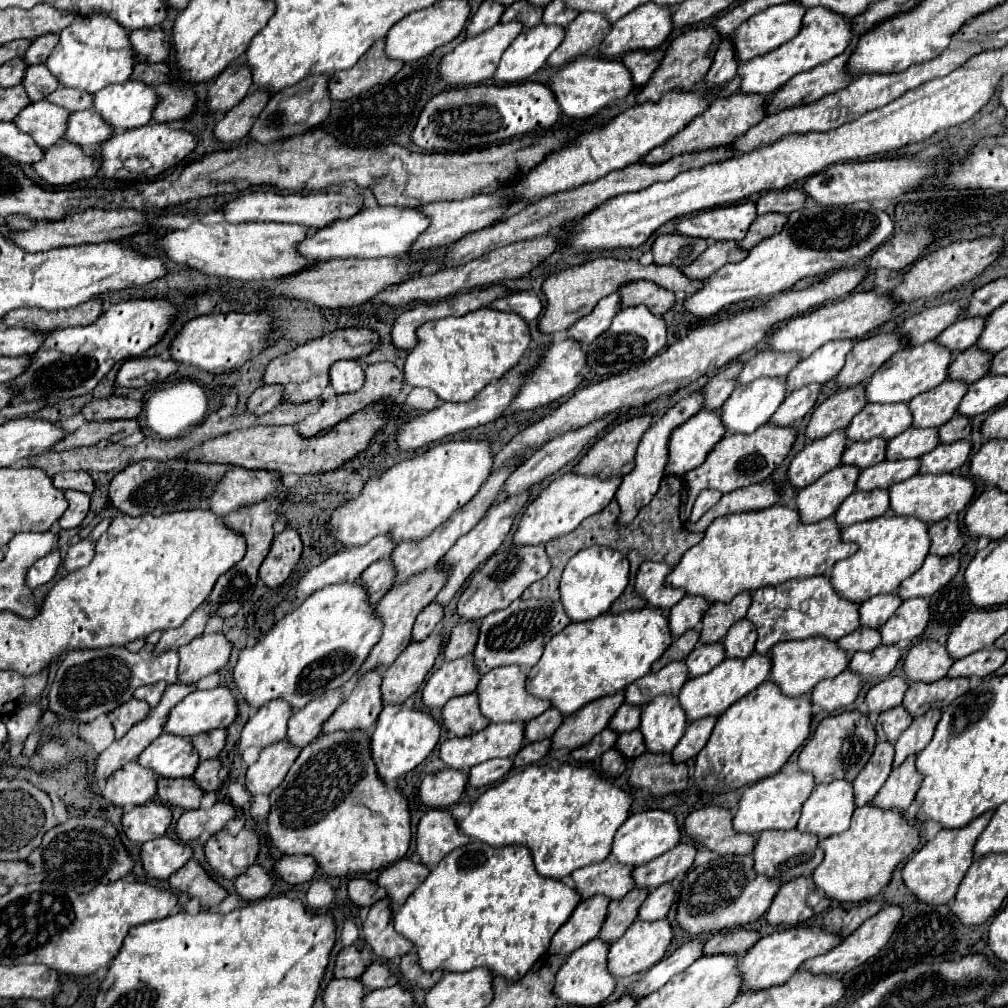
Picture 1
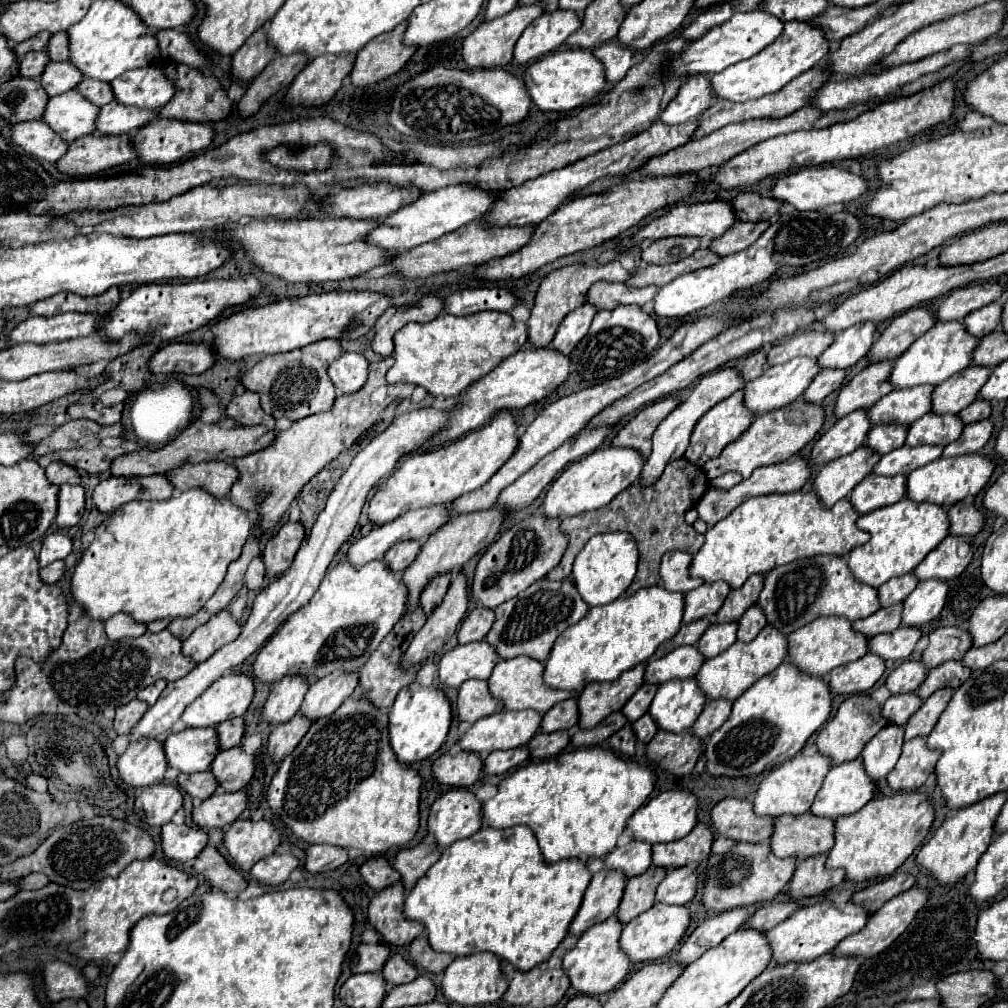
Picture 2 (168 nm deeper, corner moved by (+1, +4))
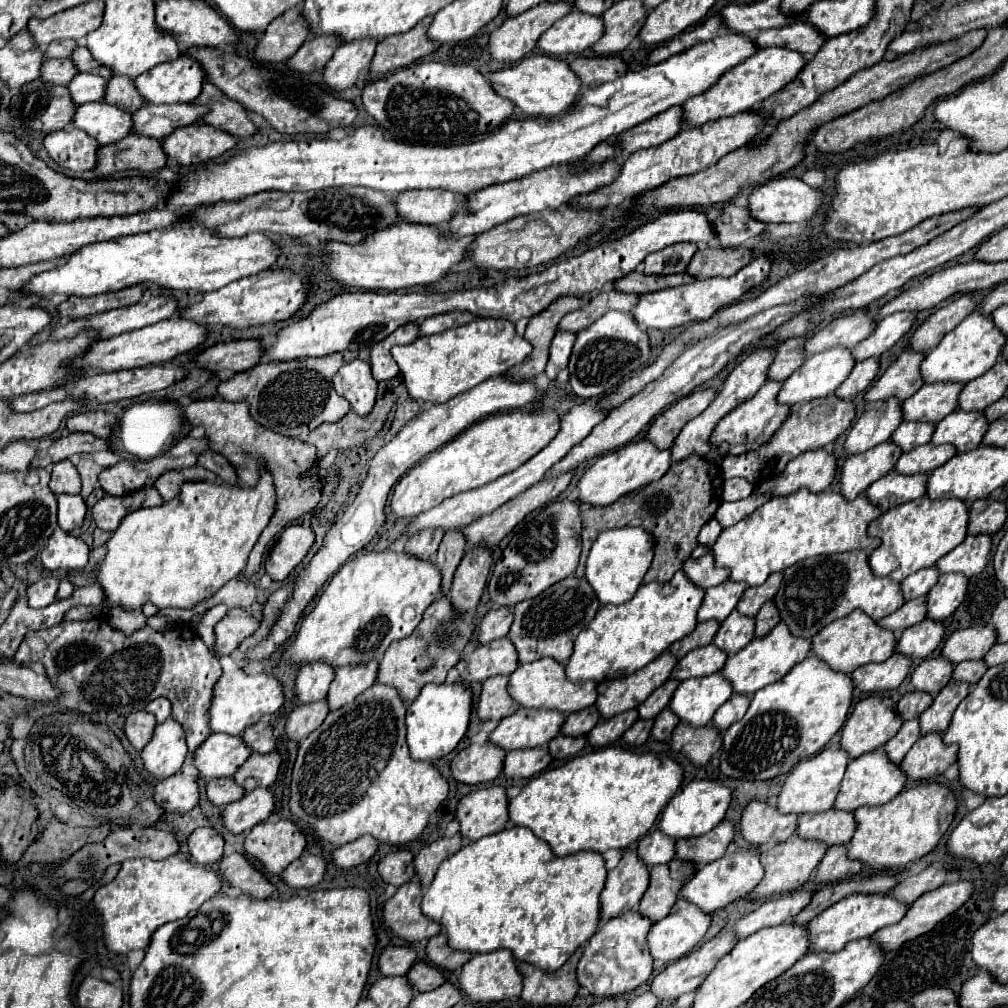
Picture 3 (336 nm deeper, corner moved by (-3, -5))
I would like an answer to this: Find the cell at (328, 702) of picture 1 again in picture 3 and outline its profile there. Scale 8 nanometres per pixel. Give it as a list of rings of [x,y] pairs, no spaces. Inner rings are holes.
[[[376,659],[366,665],[340,667],[336,671],[336,677],[334,677],[328,697],[326,697],[330,703],[330,711],[340,709],[340,705],[346,705],[348,701],[354,701],[376,679],[378,679],[378,661]]]

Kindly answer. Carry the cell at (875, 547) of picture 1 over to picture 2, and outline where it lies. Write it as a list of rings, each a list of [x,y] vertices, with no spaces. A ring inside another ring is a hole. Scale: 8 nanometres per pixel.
[[[902,498],[892,506],[862,514],[856,526],[868,532],[870,540],[848,554],[848,568],[858,582],[872,588],[880,588],[890,578],[912,572],[926,558],[926,554],[948,536],[948,516],[942,506],[928,502],[918,504],[908,498]]]

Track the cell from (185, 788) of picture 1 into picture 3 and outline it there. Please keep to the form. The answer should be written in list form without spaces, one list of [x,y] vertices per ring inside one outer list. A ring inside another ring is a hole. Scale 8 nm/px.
[[[224,777],[224,779],[212,779],[206,785],[206,795],[214,805],[228,805],[238,801],[240,797],[244,797],[244,787],[236,785],[236,781],[232,781],[232,777]]]

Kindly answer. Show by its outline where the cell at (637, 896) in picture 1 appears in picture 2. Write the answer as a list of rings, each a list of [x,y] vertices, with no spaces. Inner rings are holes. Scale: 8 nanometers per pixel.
[[[650,866],[648,872],[628,880],[624,896],[622,896],[622,902],[620,902],[618,912],[616,912],[616,918],[622,924],[628,924],[632,918],[636,918],[642,912],[646,912],[648,908],[652,908],[652,904],[654,904],[654,890],[664,880],[664,876],[666,876],[664,868]]]

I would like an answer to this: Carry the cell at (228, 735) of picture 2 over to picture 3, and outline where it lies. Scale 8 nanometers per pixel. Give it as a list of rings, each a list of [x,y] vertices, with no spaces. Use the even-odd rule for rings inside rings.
[[[256,723],[244,731],[244,741],[252,751],[258,753],[270,753],[276,749],[276,739],[272,735],[272,725],[270,723]]]

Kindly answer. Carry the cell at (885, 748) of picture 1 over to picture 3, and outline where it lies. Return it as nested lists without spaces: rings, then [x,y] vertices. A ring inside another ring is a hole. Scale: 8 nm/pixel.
[[[910,719],[902,725],[902,729],[884,745],[884,751],[894,763],[900,763],[910,747],[920,739],[920,723],[918,719]]]

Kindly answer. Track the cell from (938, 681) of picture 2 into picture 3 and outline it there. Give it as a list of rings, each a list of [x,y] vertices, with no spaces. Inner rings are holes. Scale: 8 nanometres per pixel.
[[[976,659],[976,661],[962,661],[954,667],[954,673],[952,673],[952,679],[954,681],[968,681],[972,687],[982,679],[982,675],[986,673],[988,665],[982,661],[982,659]]]

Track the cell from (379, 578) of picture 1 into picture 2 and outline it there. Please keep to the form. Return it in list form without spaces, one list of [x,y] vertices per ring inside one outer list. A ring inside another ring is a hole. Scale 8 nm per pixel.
[[[406,540],[406,542],[400,542],[396,546],[392,546],[388,550],[388,554],[384,556],[384,564],[394,572],[394,574],[400,574],[402,570],[406,570],[414,558],[418,556],[420,552],[420,542],[414,542],[414,540]]]

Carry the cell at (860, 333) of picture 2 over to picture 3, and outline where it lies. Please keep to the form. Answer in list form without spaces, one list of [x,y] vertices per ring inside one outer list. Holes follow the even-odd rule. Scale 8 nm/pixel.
[[[900,311],[900,313],[884,317],[878,323],[876,331],[870,337],[866,337],[866,341],[860,341],[852,349],[852,353],[856,353],[858,361],[882,355],[884,351],[888,351],[898,339],[902,339],[912,329],[916,319],[918,319],[918,311]]]

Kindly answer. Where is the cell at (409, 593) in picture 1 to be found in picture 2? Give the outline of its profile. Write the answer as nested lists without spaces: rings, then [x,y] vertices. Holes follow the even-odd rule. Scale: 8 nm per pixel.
[[[492,506],[492,508],[484,510],[484,512],[474,512],[472,516],[458,516],[452,524],[446,524],[444,528],[436,530],[434,534],[430,534],[430,538],[422,544],[420,554],[416,556],[412,566],[408,566],[404,570],[406,574],[402,576],[402,584],[408,588],[406,612],[414,612],[418,608],[420,594],[422,594],[422,590],[426,588],[426,584],[430,580],[434,580],[436,576],[452,572],[456,566],[460,570],[470,558],[474,558],[478,552],[488,548],[492,544],[492,540],[498,536],[502,520],[504,520],[502,512]]]

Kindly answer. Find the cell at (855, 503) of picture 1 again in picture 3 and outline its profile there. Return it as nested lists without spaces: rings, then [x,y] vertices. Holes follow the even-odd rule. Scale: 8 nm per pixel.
[[[890,471],[882,479],[874,481],[866,489],[866,495],[874,505],[888,511],[894,505],[902,505],[906,501],[922,497],[926,493],[926,481],[928,481],[928,473],[902,475]]]

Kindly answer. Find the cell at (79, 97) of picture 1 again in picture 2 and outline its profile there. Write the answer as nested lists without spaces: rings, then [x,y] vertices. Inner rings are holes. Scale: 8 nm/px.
[[[82,80],[78,86],[76,86],[76,90],[88,100],[88,102],[92,102],[92,104],[96,104],[96,106],[104,106],[104,104],[108,104],[108,102],[112,102],[112,88],[110,88],[110,84],[104,84],[104,82],[100,82],[100,80]]]

